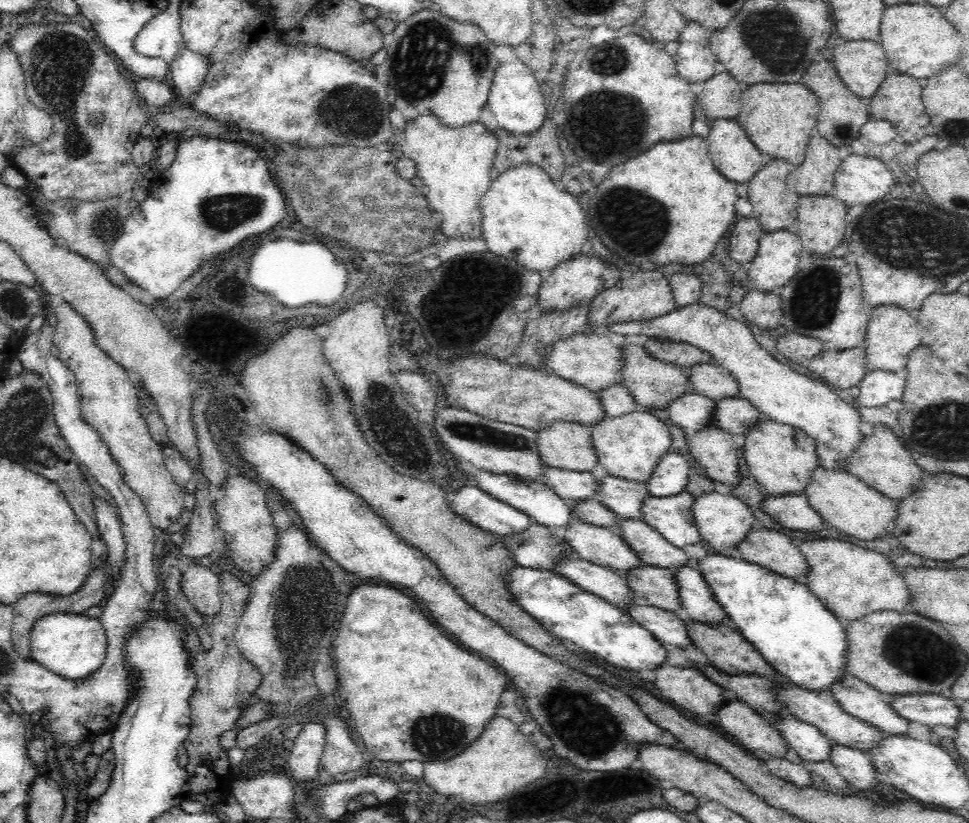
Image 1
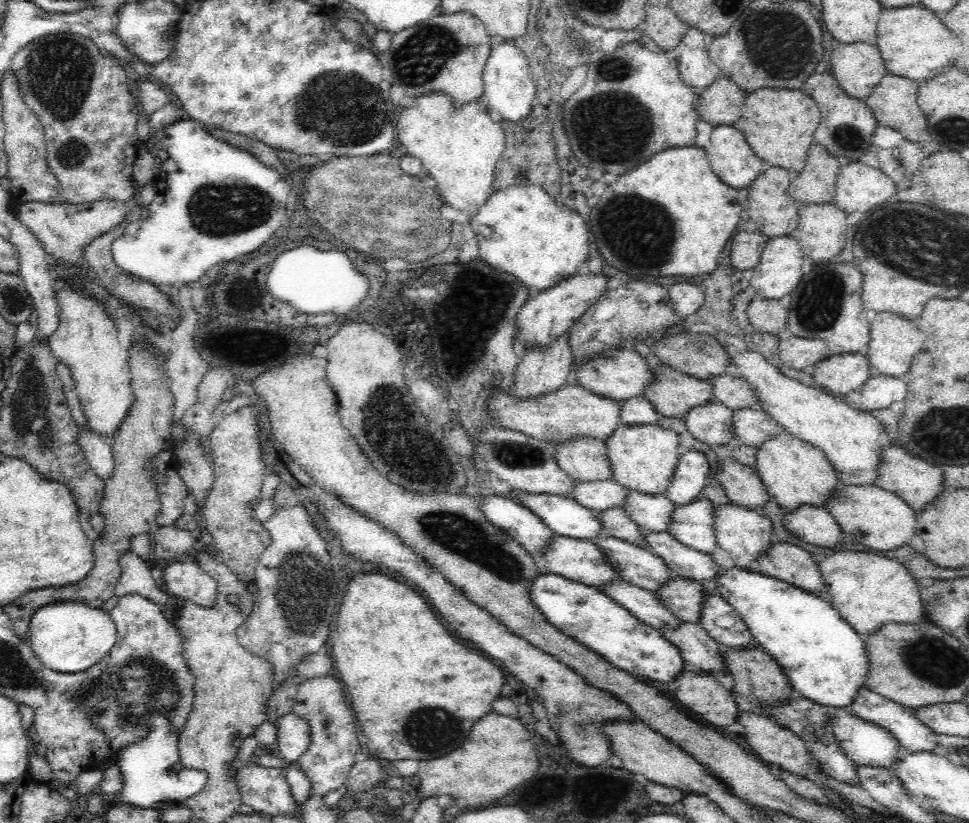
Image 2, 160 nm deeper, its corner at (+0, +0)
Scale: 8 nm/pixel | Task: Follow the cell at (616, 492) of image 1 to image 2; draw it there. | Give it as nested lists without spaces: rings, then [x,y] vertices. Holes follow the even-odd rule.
[[[630,491],[625,498],[623,508],[630,518],[638,524],[645,532],[668,533],[673,518],[673,510],[677,507],[665,494],[642,494],[638,491]]]

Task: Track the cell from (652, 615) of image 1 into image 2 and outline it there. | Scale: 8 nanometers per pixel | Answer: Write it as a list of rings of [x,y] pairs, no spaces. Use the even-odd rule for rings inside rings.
[[[685,622],[677,629],[662,629],[660,631],[664,638],[667,638],[680,649],[683,660],[694,664],[703,674],[712,676],[714,674],[731,674],[727,664],[725,664],[725,658],[723,658],[723,654],[725,653],[724,648],[700,624]]]

